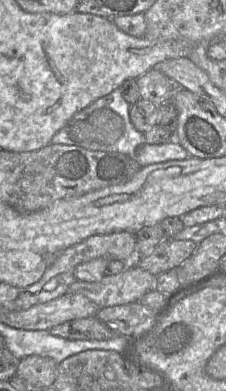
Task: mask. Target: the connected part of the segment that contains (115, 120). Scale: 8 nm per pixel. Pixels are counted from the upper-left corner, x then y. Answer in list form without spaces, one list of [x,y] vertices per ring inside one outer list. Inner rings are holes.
[[[116,89],[76,113],[52,137],[50,144],[77,146],[98,152],[121,153],[136,161],[141,167],[172,160],[185,160],[190,157],[179,143],[169,141],[160,145],[148,144],[144,134],[137,131],[131,123],[129,111],[130,104],[122,96],[120,89]]]

